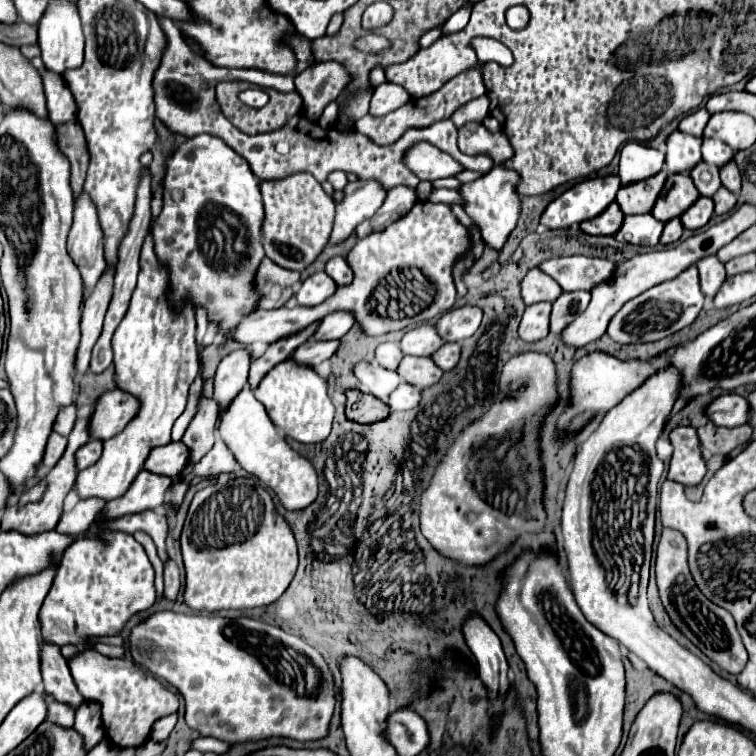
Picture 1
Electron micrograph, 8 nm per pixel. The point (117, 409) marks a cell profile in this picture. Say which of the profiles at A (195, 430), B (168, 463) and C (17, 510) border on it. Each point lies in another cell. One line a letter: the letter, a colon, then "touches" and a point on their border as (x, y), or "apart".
A: apart
B: apart
C: touches (88, 429)

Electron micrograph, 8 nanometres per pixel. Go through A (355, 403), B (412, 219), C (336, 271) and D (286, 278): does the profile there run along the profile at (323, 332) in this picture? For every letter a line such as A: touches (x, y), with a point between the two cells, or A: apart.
A: apart
B: touches (338, 311)
C: apart
D: apart

